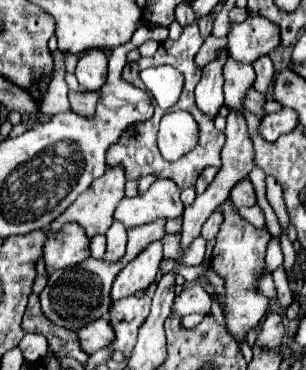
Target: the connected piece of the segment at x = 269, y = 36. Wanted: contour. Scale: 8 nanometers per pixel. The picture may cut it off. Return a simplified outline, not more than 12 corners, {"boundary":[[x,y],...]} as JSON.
{"boundary":[[266,17],[232,23],[228,53],[254,63],[280,45],[280,29]]}

